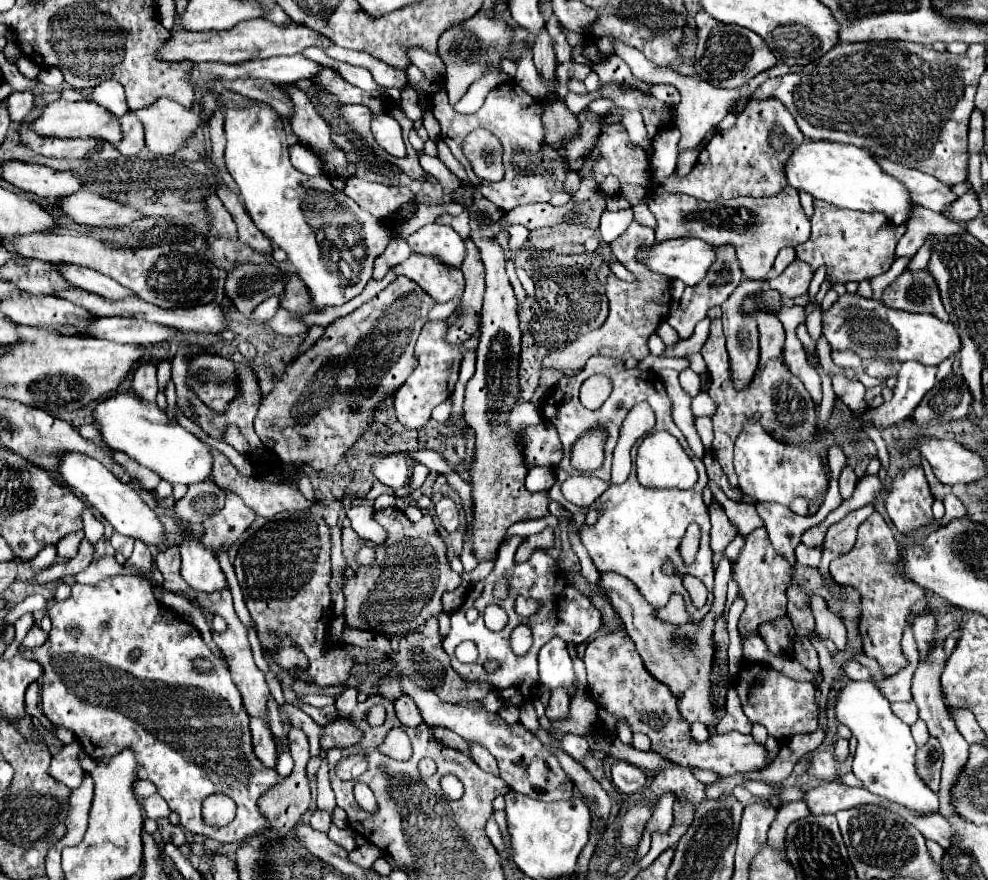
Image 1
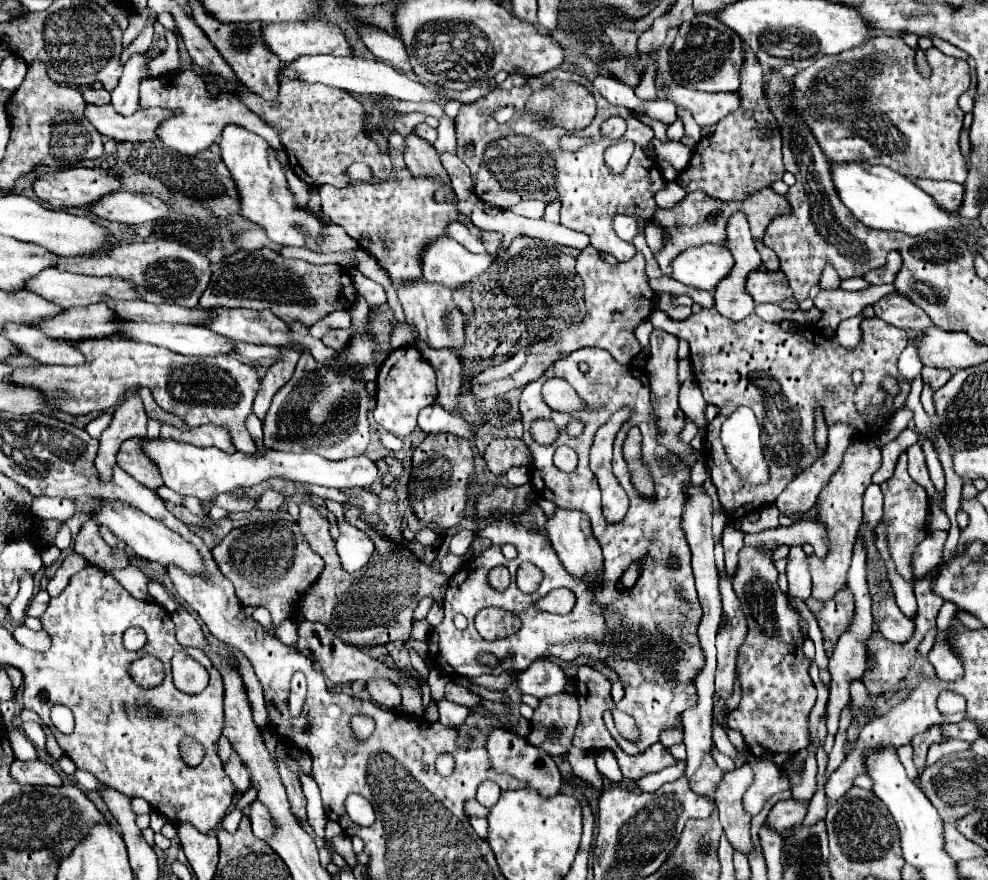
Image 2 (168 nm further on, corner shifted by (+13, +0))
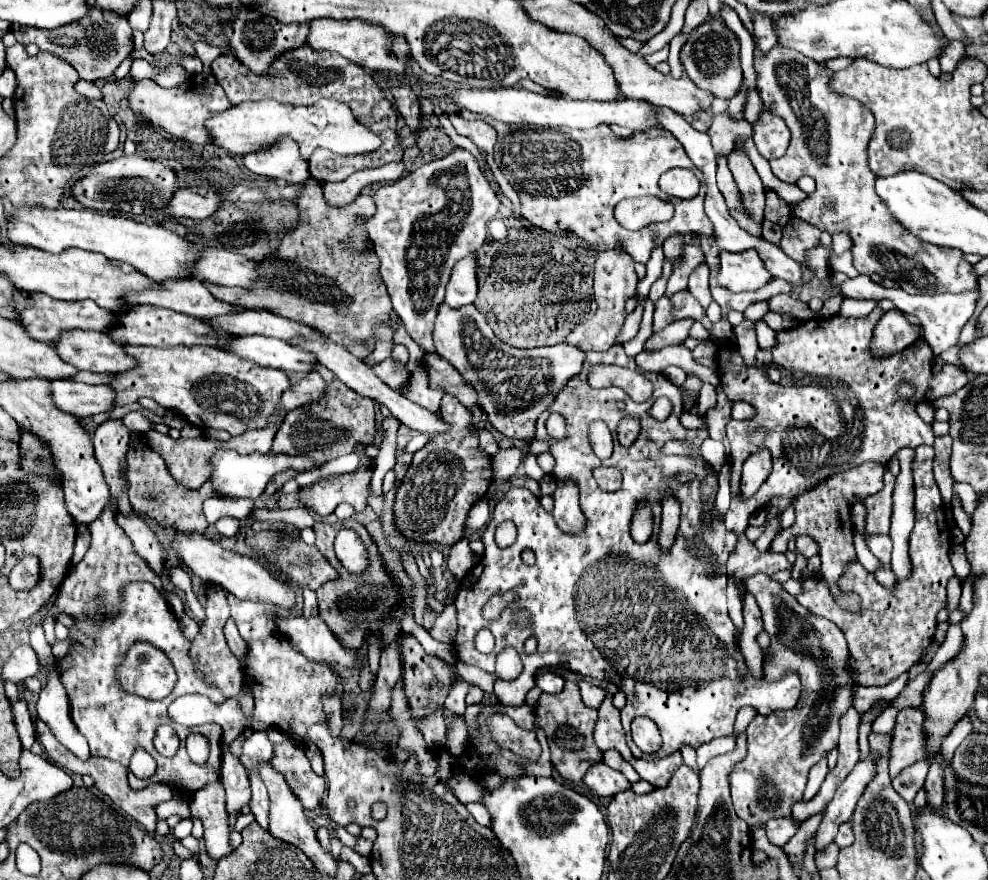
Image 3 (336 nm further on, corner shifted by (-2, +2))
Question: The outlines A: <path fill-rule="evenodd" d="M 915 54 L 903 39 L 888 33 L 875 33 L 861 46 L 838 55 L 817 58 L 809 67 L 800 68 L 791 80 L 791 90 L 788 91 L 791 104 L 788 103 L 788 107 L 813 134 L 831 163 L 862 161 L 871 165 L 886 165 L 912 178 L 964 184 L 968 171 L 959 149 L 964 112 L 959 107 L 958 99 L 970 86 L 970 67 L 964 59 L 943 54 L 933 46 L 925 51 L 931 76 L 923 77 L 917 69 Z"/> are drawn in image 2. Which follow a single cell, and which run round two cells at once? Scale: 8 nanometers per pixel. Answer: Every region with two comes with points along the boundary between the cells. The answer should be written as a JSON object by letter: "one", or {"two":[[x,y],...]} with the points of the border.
{"A":"one"}

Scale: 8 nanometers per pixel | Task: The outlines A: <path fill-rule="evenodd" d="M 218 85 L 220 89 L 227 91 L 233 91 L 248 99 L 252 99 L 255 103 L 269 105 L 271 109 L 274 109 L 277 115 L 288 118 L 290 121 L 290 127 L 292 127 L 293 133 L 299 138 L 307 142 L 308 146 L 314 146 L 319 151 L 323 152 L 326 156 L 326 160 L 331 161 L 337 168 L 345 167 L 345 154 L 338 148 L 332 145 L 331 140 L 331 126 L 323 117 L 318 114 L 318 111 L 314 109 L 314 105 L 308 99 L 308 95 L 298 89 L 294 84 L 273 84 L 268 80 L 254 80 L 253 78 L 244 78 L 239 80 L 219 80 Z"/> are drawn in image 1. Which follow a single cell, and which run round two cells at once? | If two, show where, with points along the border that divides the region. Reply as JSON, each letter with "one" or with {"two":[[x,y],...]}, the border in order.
{"A":{"two":[[277,84],[276,86],[286,96],[292,107],[289,118]]}}

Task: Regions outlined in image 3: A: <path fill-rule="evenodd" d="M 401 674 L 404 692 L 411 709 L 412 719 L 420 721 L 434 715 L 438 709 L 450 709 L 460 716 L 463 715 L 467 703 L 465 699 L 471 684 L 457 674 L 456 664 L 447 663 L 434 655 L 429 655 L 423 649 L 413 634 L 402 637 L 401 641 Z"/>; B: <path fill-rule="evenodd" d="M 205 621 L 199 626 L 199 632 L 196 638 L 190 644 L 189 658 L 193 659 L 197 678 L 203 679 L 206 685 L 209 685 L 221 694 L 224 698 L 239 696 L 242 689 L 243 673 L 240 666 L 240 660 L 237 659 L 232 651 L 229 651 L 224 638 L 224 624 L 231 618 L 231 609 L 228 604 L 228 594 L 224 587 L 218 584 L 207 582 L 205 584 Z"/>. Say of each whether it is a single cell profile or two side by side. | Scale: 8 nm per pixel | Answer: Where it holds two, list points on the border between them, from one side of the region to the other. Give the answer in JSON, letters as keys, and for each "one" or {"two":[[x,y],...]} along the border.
{"A":{"two":[[456,673],[448,688],[444,700],[445,706]]},"B":"one"}

